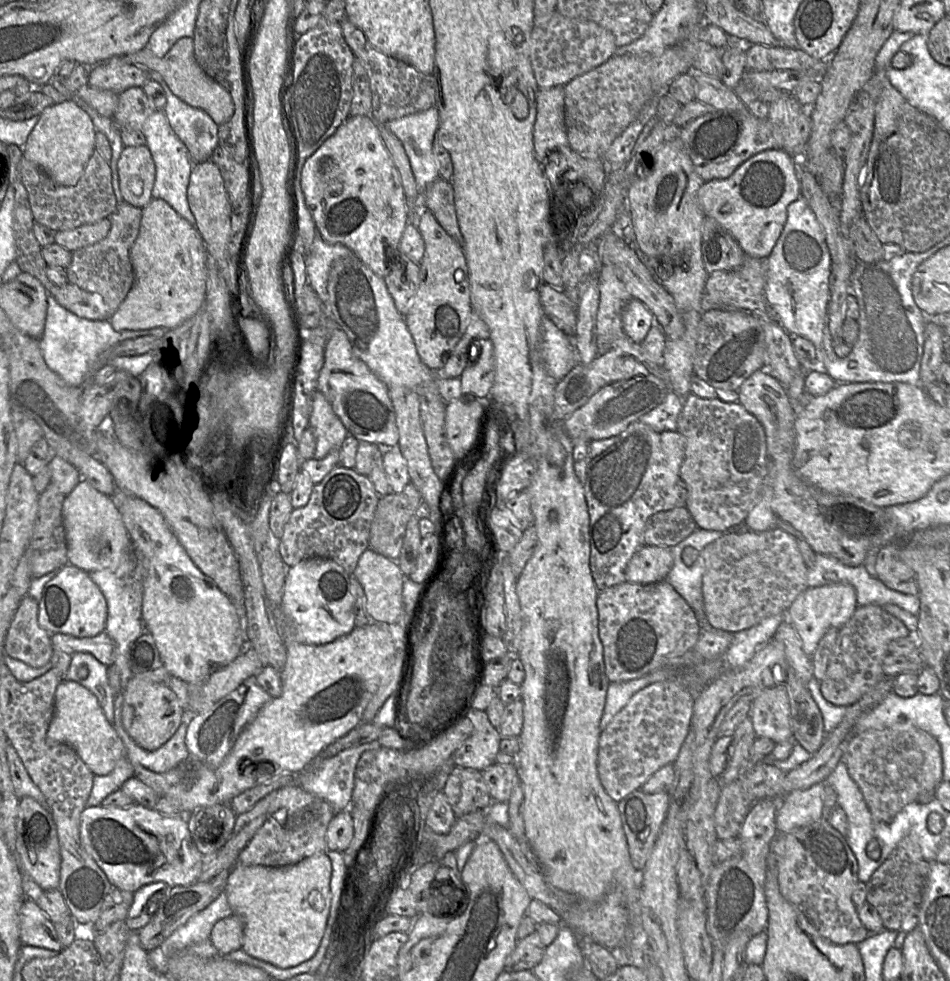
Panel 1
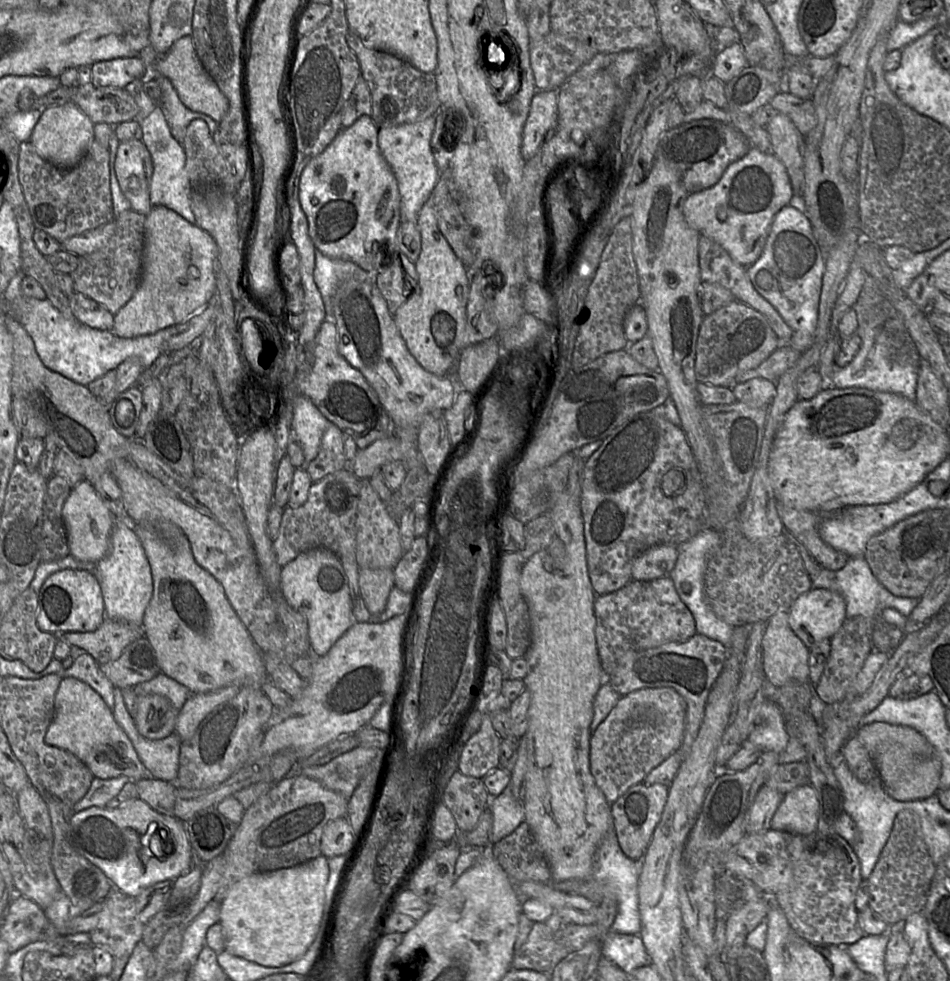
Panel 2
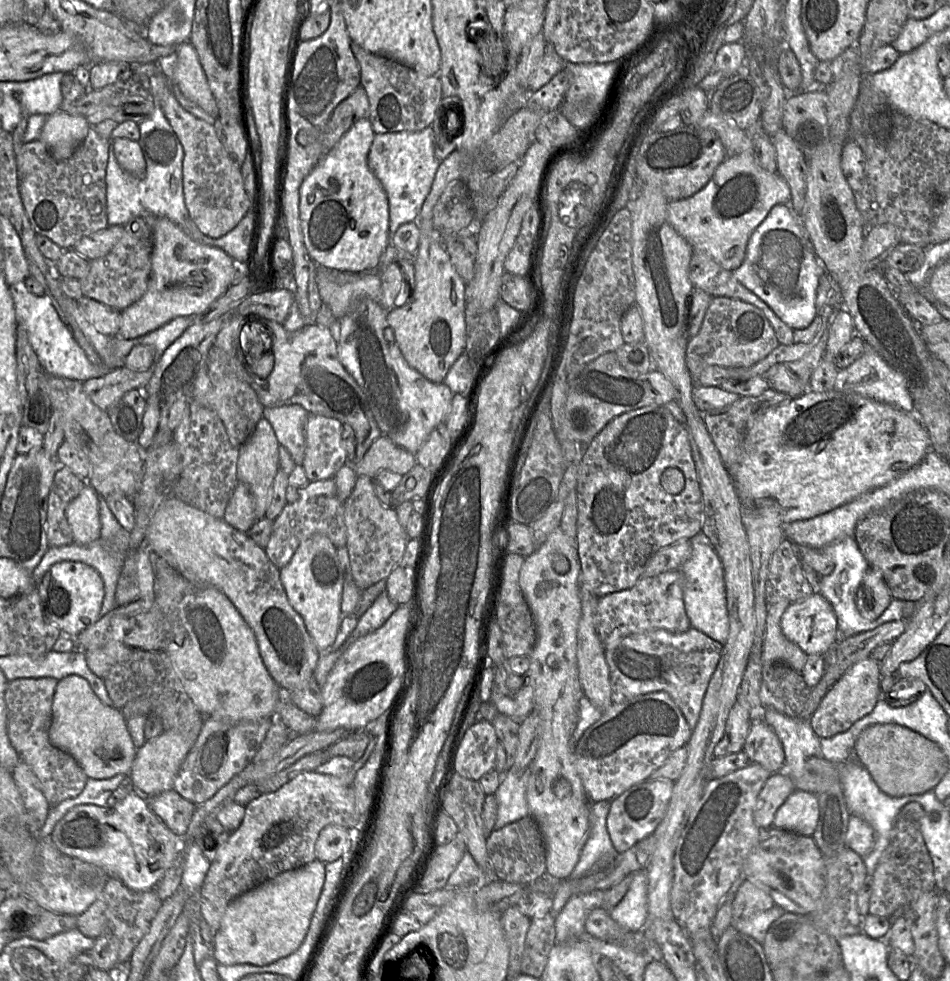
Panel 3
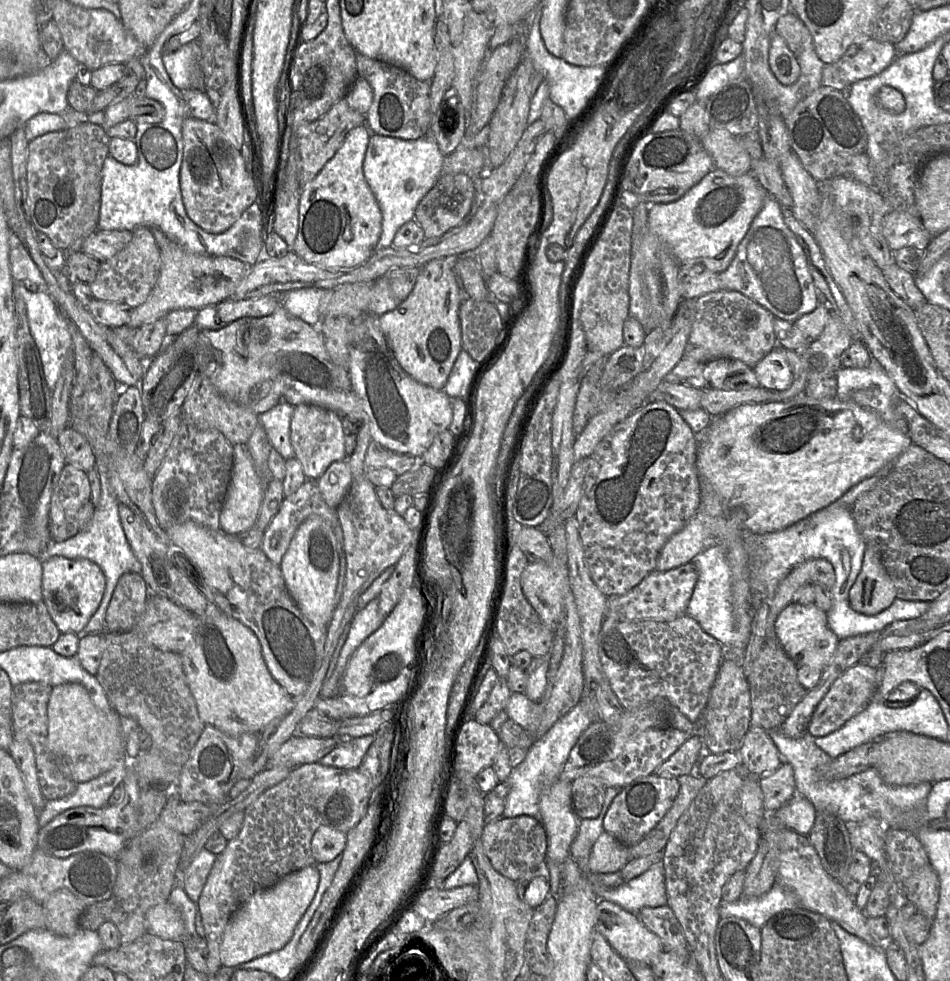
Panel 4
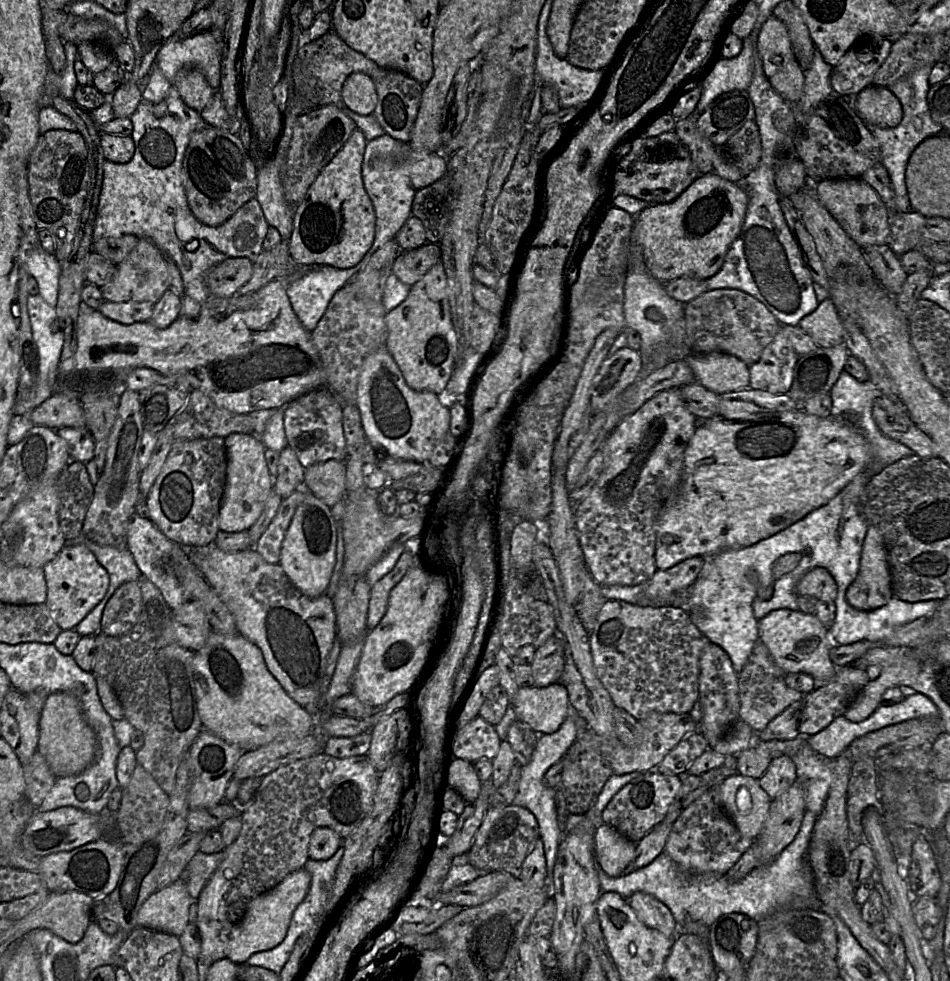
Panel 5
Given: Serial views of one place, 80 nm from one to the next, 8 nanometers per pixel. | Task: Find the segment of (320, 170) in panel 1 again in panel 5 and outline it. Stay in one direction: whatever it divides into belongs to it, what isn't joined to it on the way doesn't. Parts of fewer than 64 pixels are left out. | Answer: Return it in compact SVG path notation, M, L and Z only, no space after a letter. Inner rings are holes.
M355 129L343 147L320 172L296 208L289 254L300 266L348 269L357 266L372 247L376 215L362 179L367 145L364 133Z

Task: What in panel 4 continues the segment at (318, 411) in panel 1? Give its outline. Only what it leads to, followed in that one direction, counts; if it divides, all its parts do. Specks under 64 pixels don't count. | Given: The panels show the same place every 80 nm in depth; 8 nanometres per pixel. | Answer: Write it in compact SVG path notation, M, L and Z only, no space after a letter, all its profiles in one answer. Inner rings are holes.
M282 403L258 414L259 422L265 429L272 448L278 451L285 460L295 457L290 439L290 424L294 407L289 403Z

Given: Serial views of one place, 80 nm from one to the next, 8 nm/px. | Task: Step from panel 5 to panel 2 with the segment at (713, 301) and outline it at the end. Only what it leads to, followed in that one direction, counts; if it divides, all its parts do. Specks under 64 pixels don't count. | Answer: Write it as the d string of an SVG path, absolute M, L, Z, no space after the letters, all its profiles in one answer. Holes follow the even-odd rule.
M738 300L705 315L697 338L697 382L731 388L736 376L759 366L779 346L779 339L760 312Z

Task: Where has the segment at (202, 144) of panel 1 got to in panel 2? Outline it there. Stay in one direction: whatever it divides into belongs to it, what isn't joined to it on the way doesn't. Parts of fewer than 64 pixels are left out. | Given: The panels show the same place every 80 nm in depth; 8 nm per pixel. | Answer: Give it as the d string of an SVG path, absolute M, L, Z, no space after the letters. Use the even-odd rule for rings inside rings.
M151 72L151 77L156 80L162 90L160 99L161 108L164 112L167 123L170 127L173 137L182 145L186 135L186 129L189 123L194 119L204 120L213 135L217 130L219 123L204 113L195 112L187 108L180 100L177 91L170 80L160 76L160 73Z

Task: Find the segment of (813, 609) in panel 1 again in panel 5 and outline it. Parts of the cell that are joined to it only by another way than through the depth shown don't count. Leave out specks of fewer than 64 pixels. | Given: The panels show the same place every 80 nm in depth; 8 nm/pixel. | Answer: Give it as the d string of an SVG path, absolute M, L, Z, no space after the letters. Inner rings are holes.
M778 609L758 620L759 639L763 642L774 662L787 674L806 673L811 675L817 684L829 682L838 668L830 659L830 649L834 644L829 630L815 614L806 614L800 610Z

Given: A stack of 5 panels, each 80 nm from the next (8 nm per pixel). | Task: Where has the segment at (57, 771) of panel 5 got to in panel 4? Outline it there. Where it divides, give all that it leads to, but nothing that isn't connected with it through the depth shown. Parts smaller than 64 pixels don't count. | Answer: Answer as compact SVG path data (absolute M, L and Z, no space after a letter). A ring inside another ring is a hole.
M67 682L54 686L47 716L48 749L63 774L76 783L85 783L100 776L125 757L125 739L119 727L120 715L115 710L108 714L100 710L82 684Z

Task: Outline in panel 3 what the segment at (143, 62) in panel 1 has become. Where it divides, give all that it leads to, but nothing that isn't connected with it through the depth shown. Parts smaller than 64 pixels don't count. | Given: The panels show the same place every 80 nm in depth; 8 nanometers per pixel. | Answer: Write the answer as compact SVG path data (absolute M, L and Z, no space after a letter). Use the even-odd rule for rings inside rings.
M187 40L177 46L175 53L177 62L171 83L177 85L185 98L213 118L218 118L218 106L194 46Z

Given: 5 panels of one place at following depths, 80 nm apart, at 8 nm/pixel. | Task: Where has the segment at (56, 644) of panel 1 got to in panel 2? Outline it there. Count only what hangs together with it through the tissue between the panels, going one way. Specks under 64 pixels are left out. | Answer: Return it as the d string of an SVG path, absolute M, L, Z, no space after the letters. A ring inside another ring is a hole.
M109 619L92 632L71 632L58 635L71 646L85 650L98 664L117 660L126 647L143 636L143 626Z

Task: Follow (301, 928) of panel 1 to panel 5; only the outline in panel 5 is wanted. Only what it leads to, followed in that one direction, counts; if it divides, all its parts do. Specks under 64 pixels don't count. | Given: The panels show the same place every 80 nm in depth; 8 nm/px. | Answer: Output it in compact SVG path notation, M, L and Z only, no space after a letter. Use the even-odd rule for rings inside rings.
M301 868L285 877L279 884L253 898L248 904L243 918L232 930L227 958L239 965L257 953L271 950L286 937L292 915L306 897L311 885L311 875Z

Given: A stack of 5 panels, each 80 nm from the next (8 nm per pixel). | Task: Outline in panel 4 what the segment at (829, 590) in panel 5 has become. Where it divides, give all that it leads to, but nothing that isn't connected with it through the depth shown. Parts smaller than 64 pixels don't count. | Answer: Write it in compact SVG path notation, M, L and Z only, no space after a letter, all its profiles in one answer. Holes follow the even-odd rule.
M812 559L795 566L780 582L769 601L769 613L766 620L766 638L777 640L775 622L781 611L793 601L796 590L806 584L819 584L830 590L835 582L833 565L826 559Z

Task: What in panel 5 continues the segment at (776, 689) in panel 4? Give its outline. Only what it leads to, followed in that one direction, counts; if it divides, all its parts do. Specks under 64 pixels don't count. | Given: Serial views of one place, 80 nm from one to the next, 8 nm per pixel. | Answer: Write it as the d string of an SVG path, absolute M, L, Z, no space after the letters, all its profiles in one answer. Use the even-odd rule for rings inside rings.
M758 641L739 674L739 718L758 733L795 702L802 702L804 694L789 688L785 683L787 673L773 660L767 646Z

